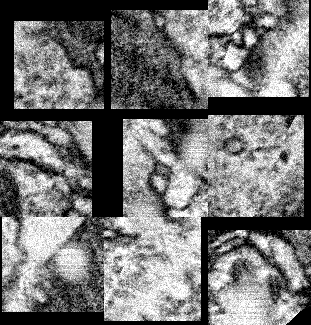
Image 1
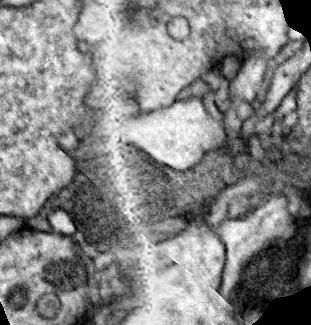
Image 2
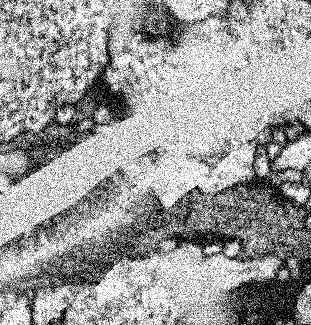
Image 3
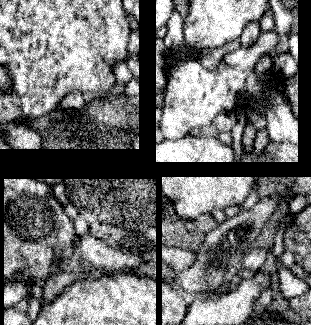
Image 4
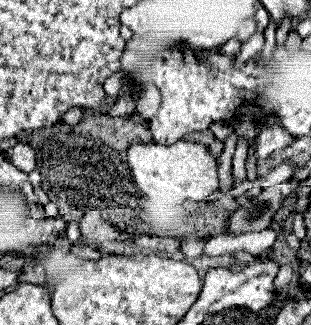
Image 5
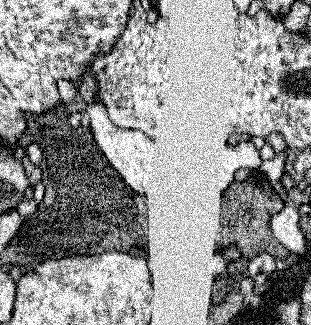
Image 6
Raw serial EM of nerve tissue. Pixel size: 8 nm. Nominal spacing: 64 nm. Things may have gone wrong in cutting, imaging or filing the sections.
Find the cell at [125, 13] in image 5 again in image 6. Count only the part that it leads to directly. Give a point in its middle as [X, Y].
[254, 76]

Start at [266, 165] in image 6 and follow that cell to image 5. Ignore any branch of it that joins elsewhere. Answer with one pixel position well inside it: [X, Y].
[272, 138]

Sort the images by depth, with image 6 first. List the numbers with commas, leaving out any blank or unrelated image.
6, 1, 3, 2, 5, 4

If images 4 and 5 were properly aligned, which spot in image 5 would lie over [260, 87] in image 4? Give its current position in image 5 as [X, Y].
[253, 91]

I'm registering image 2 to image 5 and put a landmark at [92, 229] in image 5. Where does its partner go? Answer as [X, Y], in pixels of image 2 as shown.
[121, 280]

